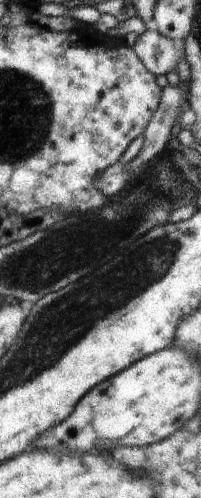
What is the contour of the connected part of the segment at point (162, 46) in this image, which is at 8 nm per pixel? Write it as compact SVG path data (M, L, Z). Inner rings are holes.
M153 20L146 24L147 30L138 36L133 46L136 57L155 77L162 77L177 68L184 54L174 49L173 40L158 33Z

